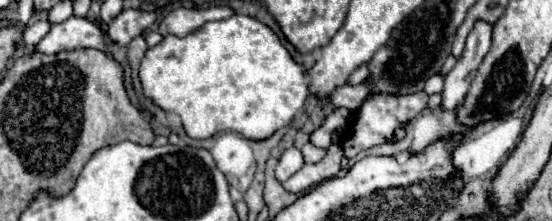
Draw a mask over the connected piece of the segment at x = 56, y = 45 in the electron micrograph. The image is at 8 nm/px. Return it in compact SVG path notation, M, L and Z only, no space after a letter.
M68 18L62 24L54 24L50 32L34 46L34 52L42 54L58 54L62 50L76 50L76 48L98 48L104 50L104 36L100 28L96 28L86 18Z

